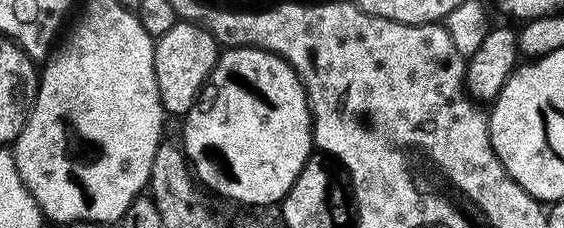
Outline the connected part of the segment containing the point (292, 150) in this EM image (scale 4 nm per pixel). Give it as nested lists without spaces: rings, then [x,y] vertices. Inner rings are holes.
[[[226,48],[219,55],[212,74],[206,79],[206,84],[202,87],[202,93],[198,95],[198,101],[192,106],[192,110],[186,113],[181,124],[182,137],[180,137],[180,143],[182,151],[186,153],[186,159],[190,161],[195,177],[207,189],[210,187],[212,191],[219,192],[224,199],[235,200],[238,204],[255,204],[258,208],[264,207],[265,204],[281,205],[282,199],[288,194],[288,190],[292,190],[292,182],[296,182],[296,178],[300,178],[300,170],[304,170],[304,166],[312,158],[312,153],[315,151],[310,103],[306,100],[306,91],[300,82],[300,78],[295,74],[287,60],[263,48]],[[214,148],[226,159],[230,172],[214,172]]]

